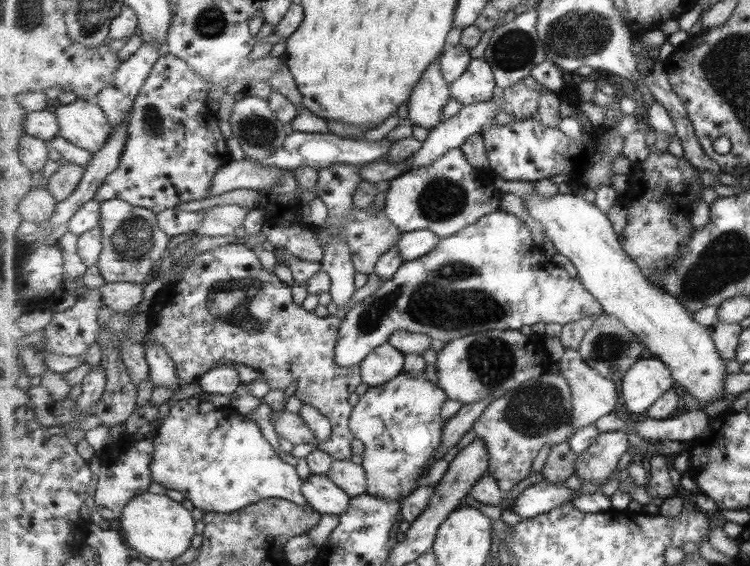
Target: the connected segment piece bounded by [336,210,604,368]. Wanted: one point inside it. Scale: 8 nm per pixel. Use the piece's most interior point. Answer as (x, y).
(491, 275)

